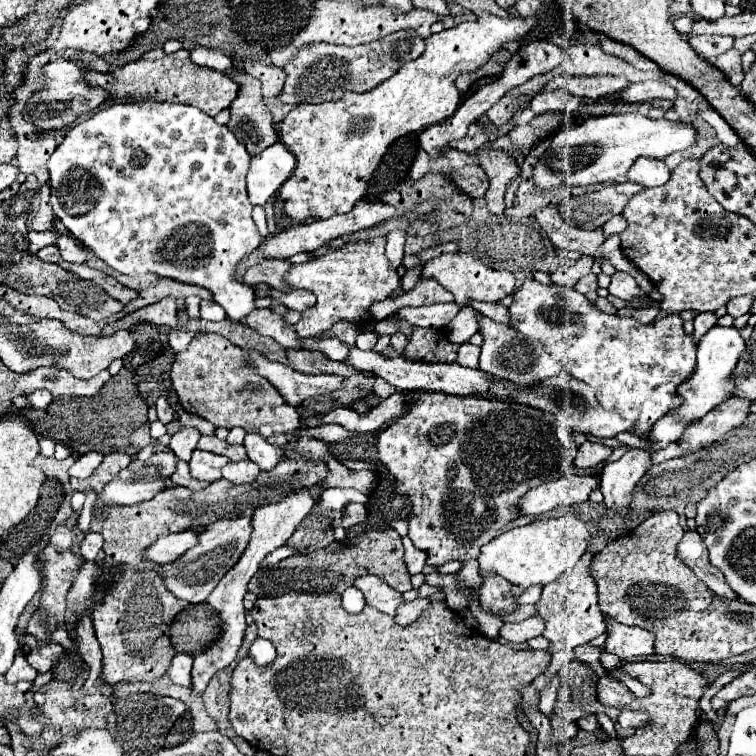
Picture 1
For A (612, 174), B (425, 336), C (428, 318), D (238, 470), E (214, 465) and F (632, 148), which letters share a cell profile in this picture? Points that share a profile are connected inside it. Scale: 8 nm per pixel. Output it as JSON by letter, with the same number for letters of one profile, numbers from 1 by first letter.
{"A":1,"B":2,"C":3,"D":4,"E":5,"F":1}

